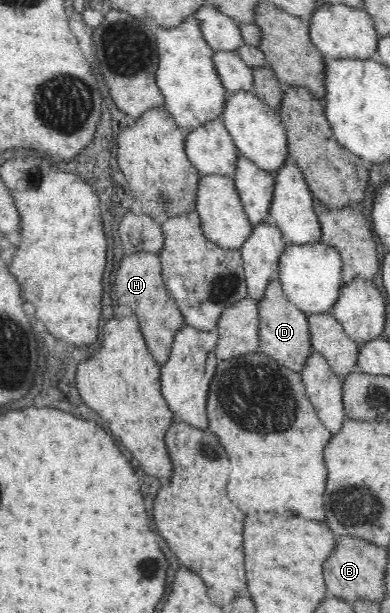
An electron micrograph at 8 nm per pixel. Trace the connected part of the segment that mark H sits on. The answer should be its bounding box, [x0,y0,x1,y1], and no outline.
[112,249,185,365]

